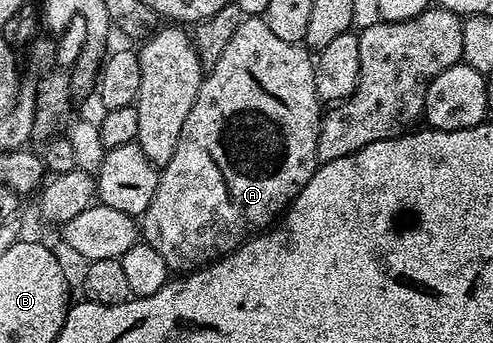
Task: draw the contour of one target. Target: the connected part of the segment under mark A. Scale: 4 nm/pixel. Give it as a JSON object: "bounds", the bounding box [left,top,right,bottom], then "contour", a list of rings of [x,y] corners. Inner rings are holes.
{"bounds":[141,17,321,272],"contour":[[[244,17],[241,28],[237,28],[237,32],[233,32],[233,40],[229,40],[229,44],[225,44],[225,52],[221,52],[221,60],[217,60],[217,64],[206,71],[201,88],[197,92],[197,100],[193,100],[193,109],[189,111],[185,125],[181,128],[181,140],[177,140],[177,149],[173,151],[173,160],[169,160],[169,164],[162,167],[157,192],[153,196],[149,208],[141,216],[142,241],[150,244],[164,258],[167,269],[171,272],[194,272],[204,266],[211,265],[212,262],[218,262],[226,254],[232,254],[233,251],[240,249],[244,242],[254,239],[260,232],[266,231],[294,202],[295,197],[305,188],[305,184],[309,184],[309,180],[315,175],[319,162],[317,136],[319,135],[320,121],[321,103],[315,91],[315,63],[312,55],[302,45],[280,40],[262,17]]]}

